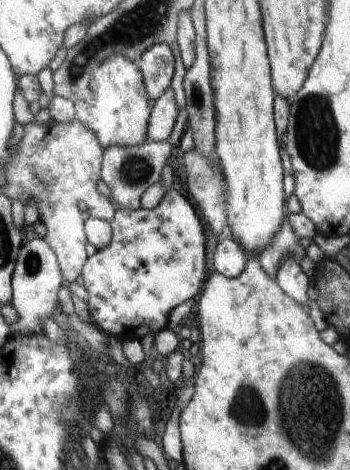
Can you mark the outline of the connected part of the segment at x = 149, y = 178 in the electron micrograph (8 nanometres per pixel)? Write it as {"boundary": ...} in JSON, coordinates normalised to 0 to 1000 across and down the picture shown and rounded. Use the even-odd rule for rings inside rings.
{"boundary":[[[477,298],[420,300],[409,306],[391,306],[391,311],[317,311],[317,315],[306,315],[294,338],[289,379],[317,404],[314,423],[329,434],[340,434],[340,443],[397,445],[403,413],[460,379],[466,353],[477,349],[477,340],[489,332],[483,304]]]}

